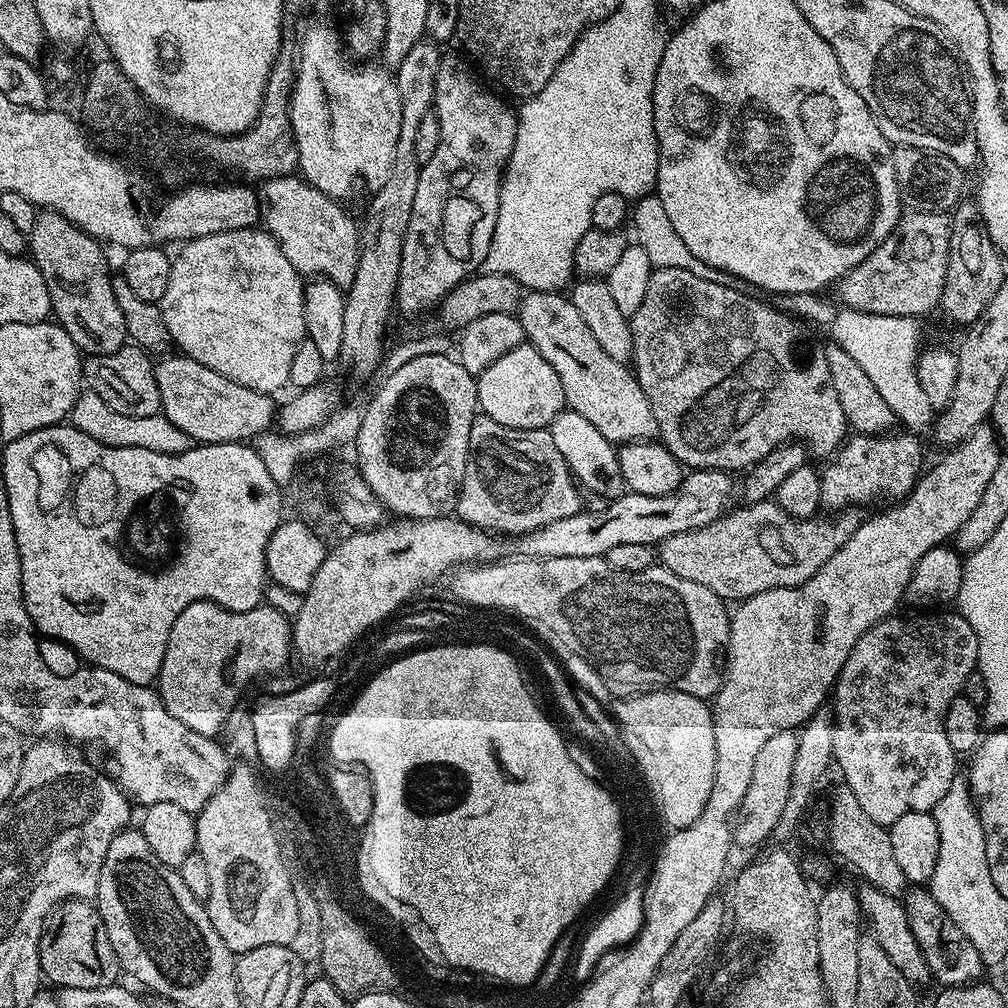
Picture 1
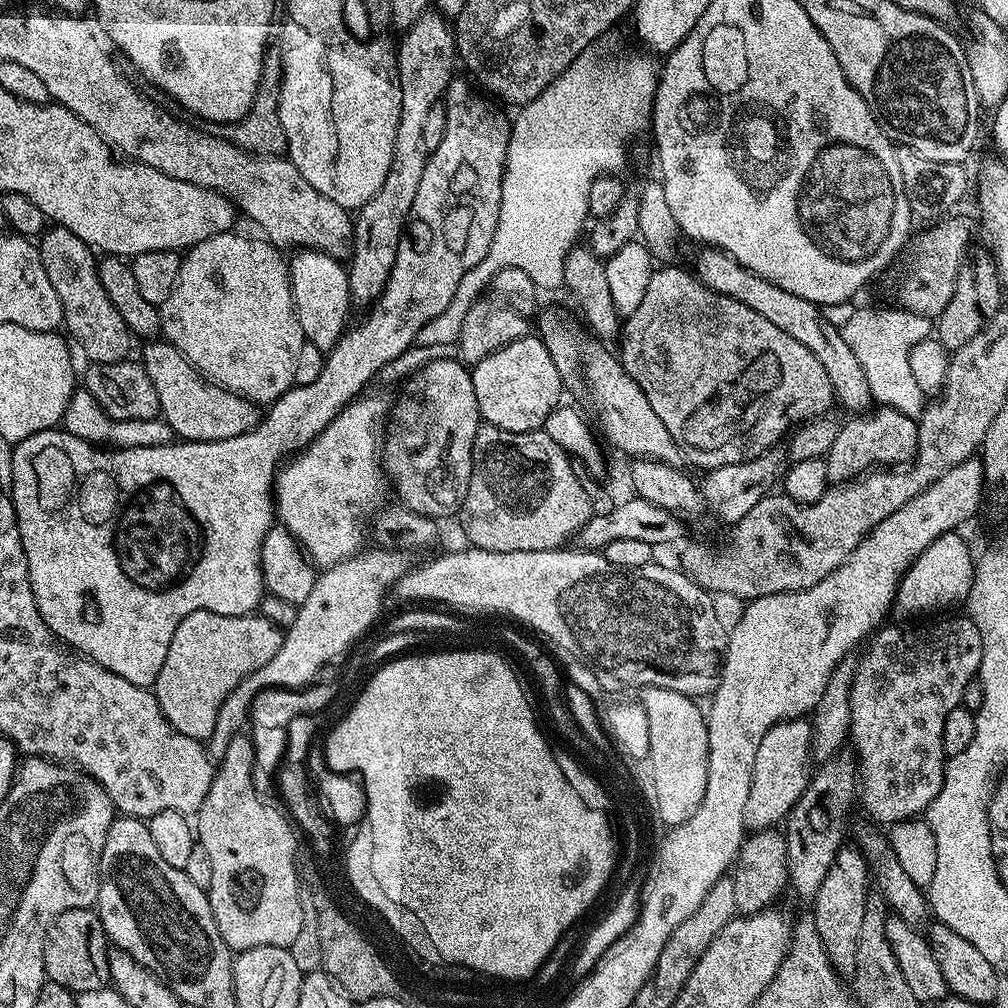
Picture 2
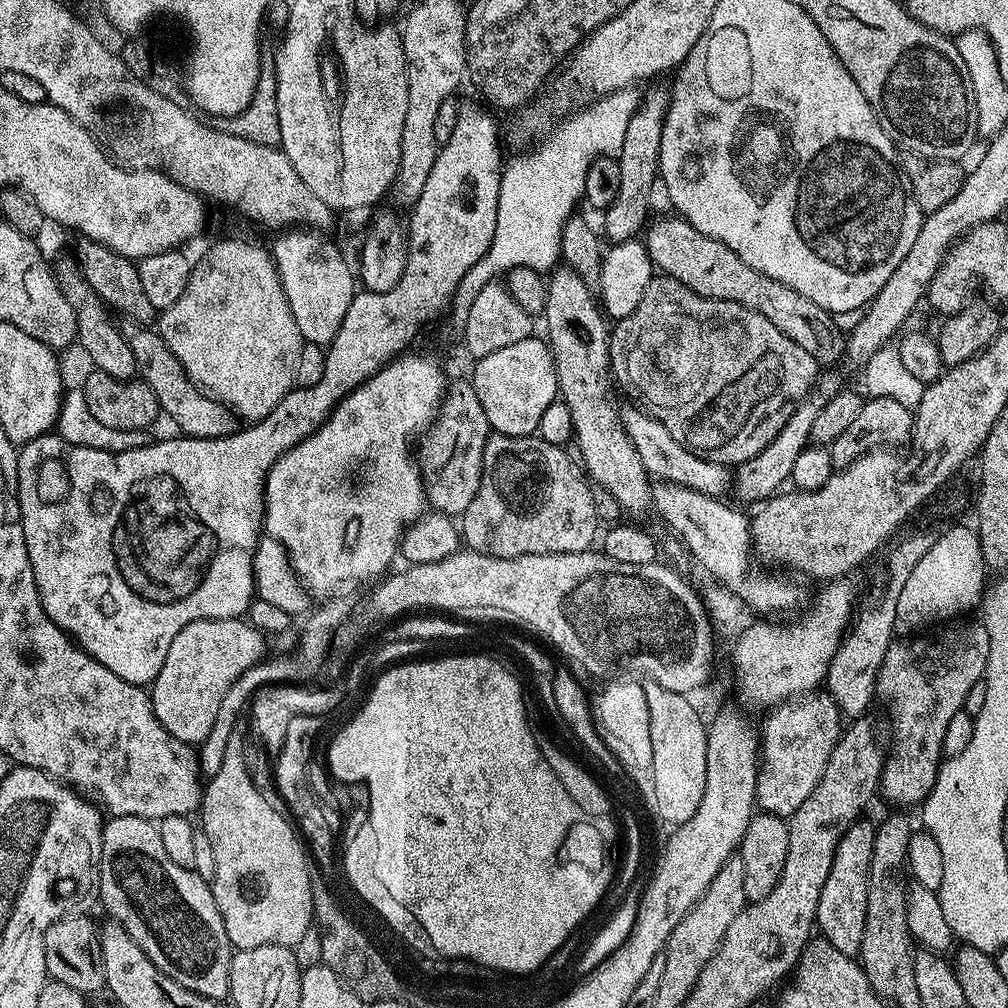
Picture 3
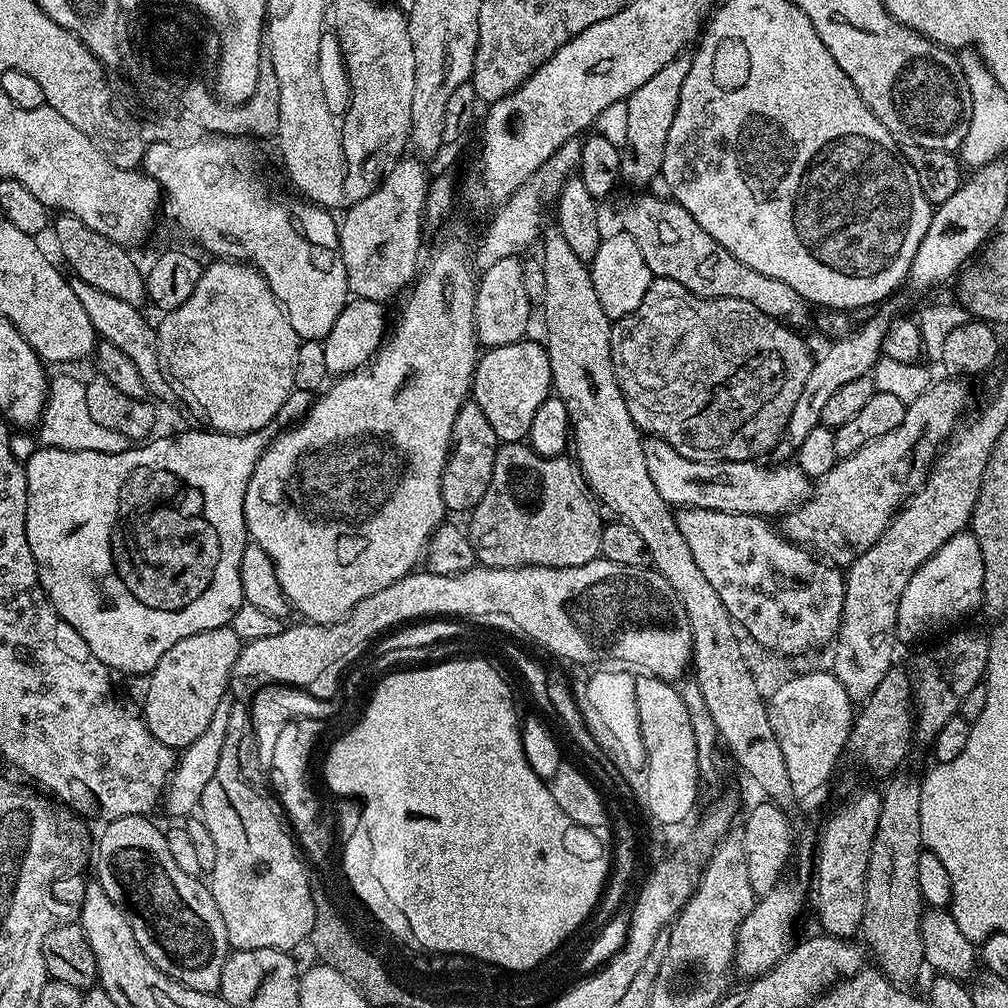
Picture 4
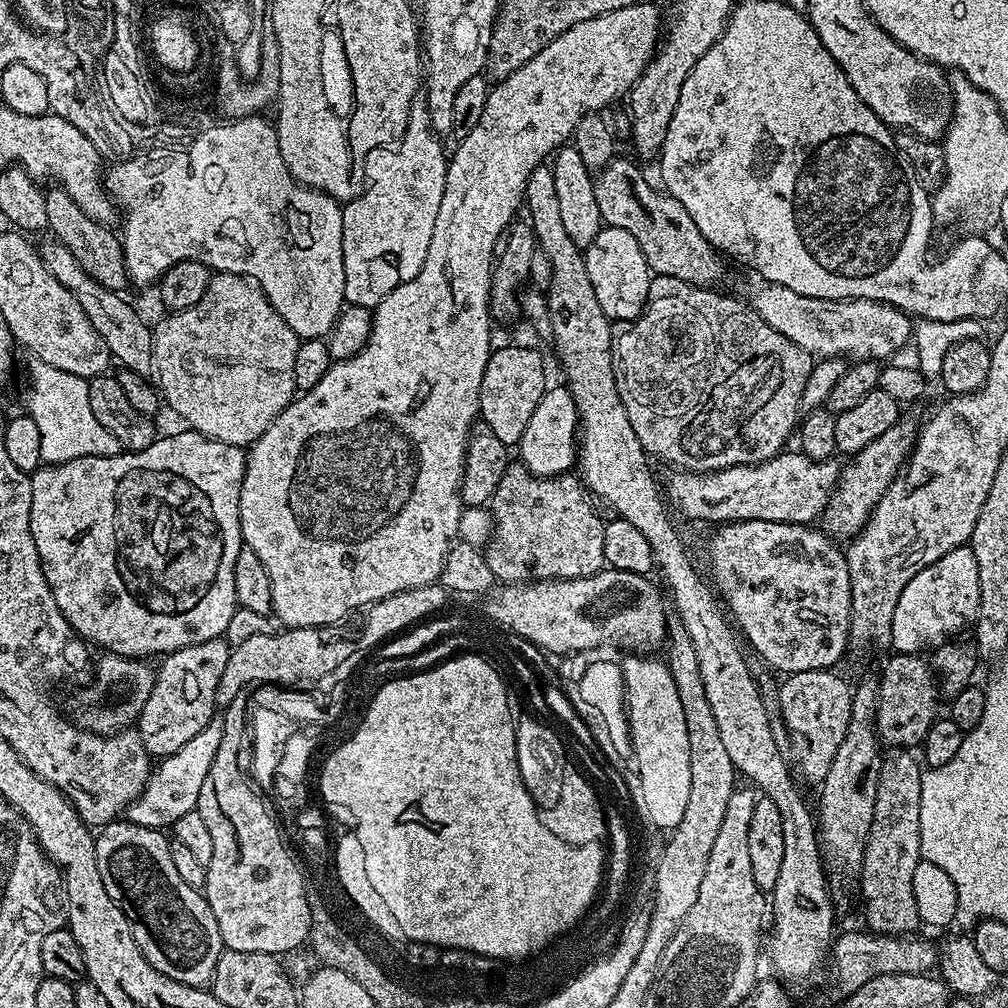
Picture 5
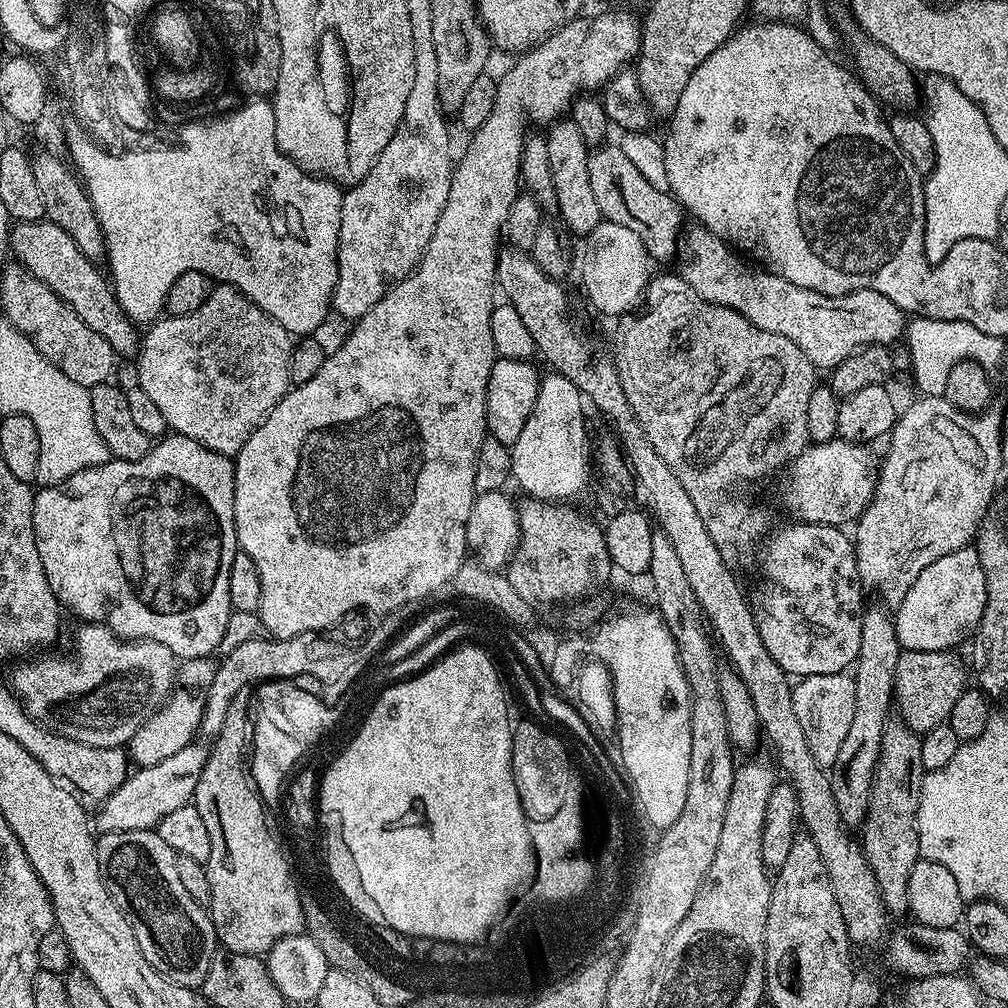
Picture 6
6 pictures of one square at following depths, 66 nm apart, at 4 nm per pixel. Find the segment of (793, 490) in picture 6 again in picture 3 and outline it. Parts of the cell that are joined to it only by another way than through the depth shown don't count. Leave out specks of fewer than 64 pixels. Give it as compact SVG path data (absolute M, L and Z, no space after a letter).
M643 407L620 408L620 421L630 438L634 442L634 450L638 450L638 458L642 458L642 466L647 470L649 477L666 484L686 486L690 490L698 490L698 494L723 497L728 487L733 487L734 476L729 465L710 462L698 458L690 450L686 450L678 442L674 442L674 434L662 426L654 417L648 415Z

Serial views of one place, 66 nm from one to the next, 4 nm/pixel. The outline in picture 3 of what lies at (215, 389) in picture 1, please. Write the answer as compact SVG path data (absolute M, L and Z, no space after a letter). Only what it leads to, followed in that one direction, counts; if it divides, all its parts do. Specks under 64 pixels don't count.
M148 326L137 327L135 329L137 332L134 334L131 333L131 335L128 336L128 345L130 346L130 350L132 351L132 353L134 354L134 358L136 359L136 367L138 369L139 375L142 377L144 383L150 386L150 390L154 390L154 394L158 398L158 402L160 403L161 413L163 413L165 417L168 415L169 418L172 419L173 422L176 423L177 426L181 428L179 431L183 433L183 435L185 436L193 436L194 438L218 438L219 436L230 436L232 435L233 432L237 431L238 417L236 413L233 412L232 409L229 408L227 404L220 403L219 400L209 396L207 392L197 388L193 380L190 379L189 376L186 374L186 370L178 362L178 358L174 358L174 354L166 346L166 342L164 341L163 338L161 338L159 331L152 329L152 332L151 332L150 329L151 327L148 327Z

